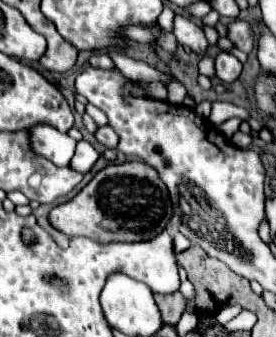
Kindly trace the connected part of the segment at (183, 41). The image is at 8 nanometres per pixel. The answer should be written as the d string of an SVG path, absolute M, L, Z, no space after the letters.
M175 16L175 28L173 34L181 46L191 48L195 54L205 54L209 42L205 40L205 34L201 26L197 26L193 20L187 16Z

